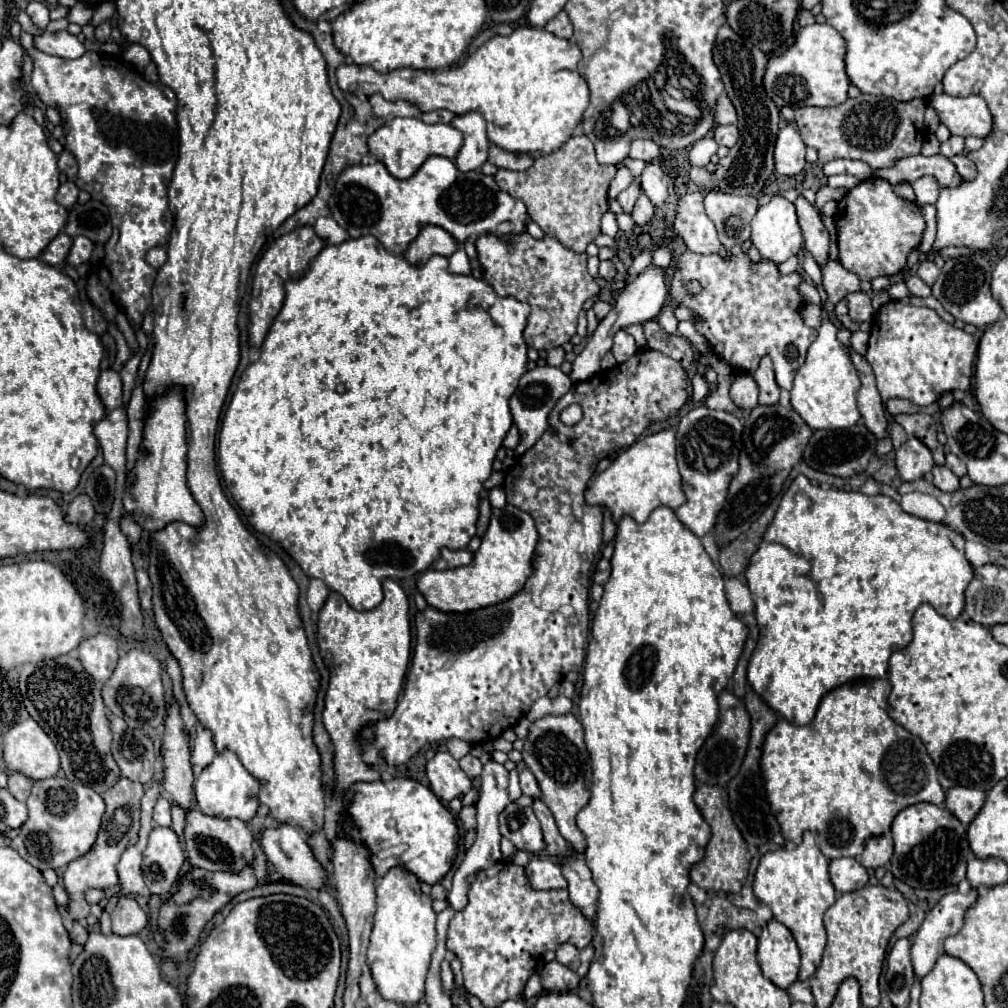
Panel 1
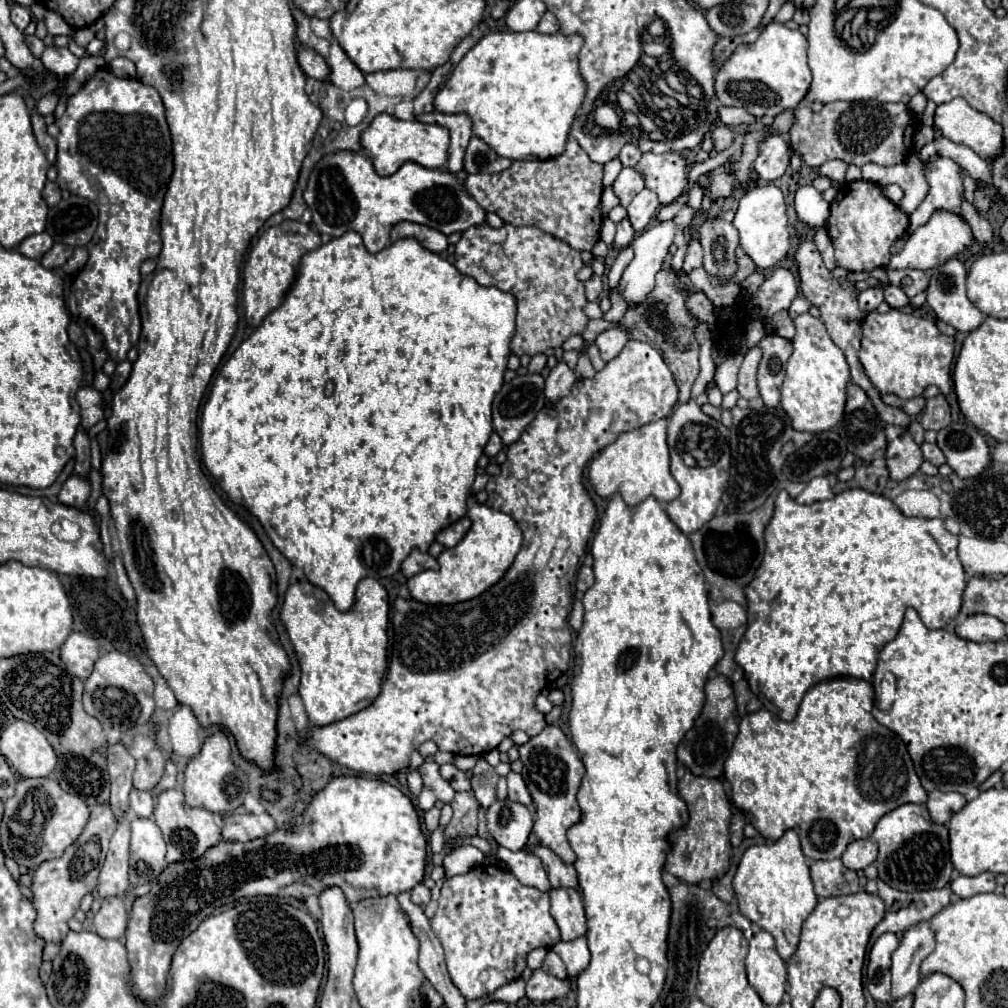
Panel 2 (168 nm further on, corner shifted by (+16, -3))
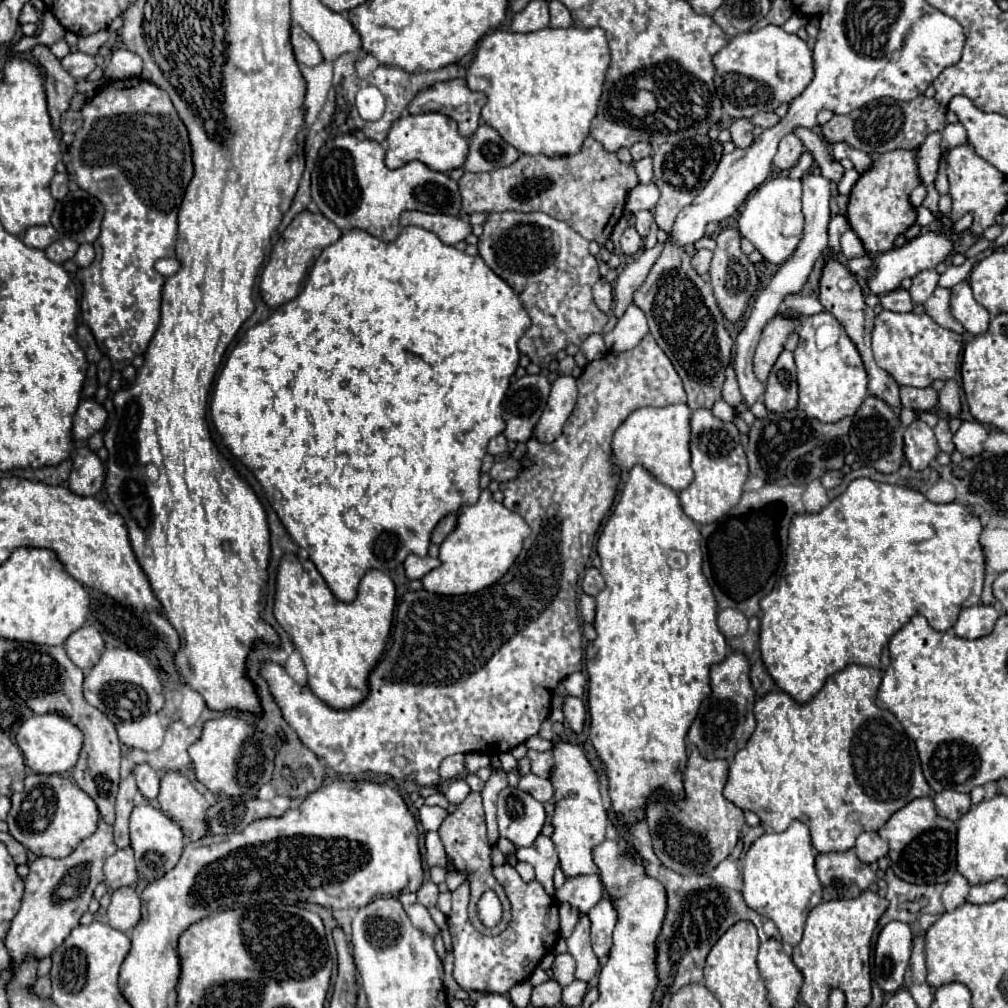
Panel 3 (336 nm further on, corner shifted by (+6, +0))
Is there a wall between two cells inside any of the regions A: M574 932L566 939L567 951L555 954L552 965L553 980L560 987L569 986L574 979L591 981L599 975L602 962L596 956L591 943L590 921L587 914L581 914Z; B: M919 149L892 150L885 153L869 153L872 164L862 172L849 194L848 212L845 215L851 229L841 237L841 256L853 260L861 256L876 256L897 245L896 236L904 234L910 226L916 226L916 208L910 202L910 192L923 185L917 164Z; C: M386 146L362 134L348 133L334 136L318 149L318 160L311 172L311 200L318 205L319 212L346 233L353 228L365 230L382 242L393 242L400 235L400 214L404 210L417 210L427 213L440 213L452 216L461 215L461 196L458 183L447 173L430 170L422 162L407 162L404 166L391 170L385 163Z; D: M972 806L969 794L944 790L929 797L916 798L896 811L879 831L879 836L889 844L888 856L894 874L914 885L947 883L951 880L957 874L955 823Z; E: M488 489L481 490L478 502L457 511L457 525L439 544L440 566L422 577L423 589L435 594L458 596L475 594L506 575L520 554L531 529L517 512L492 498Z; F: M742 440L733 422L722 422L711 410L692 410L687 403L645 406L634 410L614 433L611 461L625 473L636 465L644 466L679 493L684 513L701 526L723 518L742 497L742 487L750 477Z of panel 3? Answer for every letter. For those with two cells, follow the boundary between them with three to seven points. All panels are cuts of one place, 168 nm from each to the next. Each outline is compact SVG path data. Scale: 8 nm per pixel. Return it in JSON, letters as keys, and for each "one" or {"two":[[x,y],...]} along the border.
{"A":{"two":[[566,951],[574,958],[575,978]]},"B":{"two":[[850,229],[862,242],[867,254]]},"C":"one","D":{"two":[[932,796],[935,810],[943,817],[947,817],[955,822]]},"E":"one","F":{"two":[[693,410],[690,414],[689,450],[690,464],[694,476],[689,484],[679,493]]}}

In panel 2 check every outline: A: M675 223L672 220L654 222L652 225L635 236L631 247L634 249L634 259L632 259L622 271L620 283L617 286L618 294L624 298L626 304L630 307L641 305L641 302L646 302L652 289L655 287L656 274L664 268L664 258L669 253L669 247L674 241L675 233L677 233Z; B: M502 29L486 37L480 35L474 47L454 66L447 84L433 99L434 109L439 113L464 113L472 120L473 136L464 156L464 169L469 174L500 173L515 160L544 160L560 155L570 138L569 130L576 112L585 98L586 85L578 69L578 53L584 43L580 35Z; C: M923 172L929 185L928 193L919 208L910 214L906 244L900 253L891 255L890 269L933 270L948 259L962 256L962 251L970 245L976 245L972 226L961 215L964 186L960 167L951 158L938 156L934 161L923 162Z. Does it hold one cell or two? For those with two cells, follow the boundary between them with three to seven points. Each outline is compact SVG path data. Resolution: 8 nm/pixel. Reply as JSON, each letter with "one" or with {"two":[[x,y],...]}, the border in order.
{"A":"one","B":{"two":[[473,136],[481,138],[497,154],[511,161]]},"C":{"two":[[960,214],[948,211],[945,208],[938,208],[925,222],[907,235]]}}

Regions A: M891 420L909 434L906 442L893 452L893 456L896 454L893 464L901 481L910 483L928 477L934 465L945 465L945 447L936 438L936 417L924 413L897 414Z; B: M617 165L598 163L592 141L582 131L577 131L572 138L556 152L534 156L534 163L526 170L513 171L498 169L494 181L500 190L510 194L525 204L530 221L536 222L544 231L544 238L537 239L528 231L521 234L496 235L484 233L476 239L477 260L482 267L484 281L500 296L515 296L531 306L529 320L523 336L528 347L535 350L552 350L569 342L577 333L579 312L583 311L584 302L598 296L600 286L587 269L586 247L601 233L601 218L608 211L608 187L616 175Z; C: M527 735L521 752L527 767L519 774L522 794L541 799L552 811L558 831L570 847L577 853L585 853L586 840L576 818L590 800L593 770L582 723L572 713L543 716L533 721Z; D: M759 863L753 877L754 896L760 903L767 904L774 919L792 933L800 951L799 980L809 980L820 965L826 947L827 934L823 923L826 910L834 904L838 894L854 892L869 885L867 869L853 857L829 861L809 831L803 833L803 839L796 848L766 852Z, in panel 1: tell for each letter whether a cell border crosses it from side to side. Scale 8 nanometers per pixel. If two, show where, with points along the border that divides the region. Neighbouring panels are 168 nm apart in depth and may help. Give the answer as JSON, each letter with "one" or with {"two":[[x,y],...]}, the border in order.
{"A":{"two":[[909,434],[913,434],[929,449],[935,464]]},"B":{"two":[[545,235],[548,233],[555,237],[569,249],[585,252]]},"C":{"two":[[526,767],[531,771],[539,786],[541,798]]},"D":{"two":[[829,861],[829,880],[838,893]]}}

